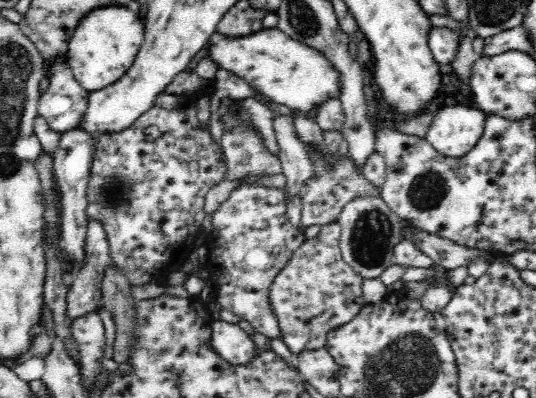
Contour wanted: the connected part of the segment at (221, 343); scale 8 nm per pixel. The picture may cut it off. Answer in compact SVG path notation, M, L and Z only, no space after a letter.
M216 320L212 324L210 346L212 352L218 353L232 364L244 364L252 358L255 347L250 335L246 334L239 324Z

